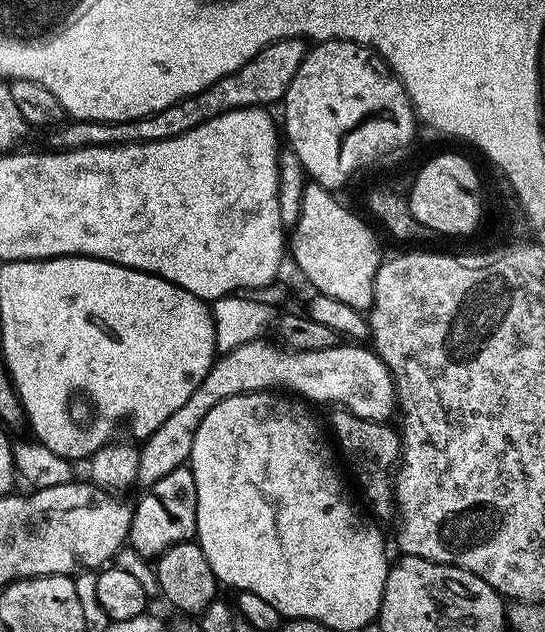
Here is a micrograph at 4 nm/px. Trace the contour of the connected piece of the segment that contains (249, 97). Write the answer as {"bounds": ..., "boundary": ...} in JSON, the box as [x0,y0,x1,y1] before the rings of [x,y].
{"bounds":[49,38,308,151],"boundary":[[[282,38],[270,46],[263,46],[262,51],[256,56],[252,56],[252,60],[245,62],[236,73],[208,84],[208,88],[187,98],[182,98],[168,108],[160,108],[160,112],[155,114],[123,122],[93,122],[79,118],[63,121],[49,131],[50,142],[54,145],[51,147],[55,151],[79,150],[85,146],[127,146],[137,142],[168,140],[180,136],[224,112],[253,106],[273,107],[273,102],[274,105],[281,103],[282,99],[286,97],[288,84],[292,84],[292,76],[296,76],[307,53],[308,46],[302,38]]]}

